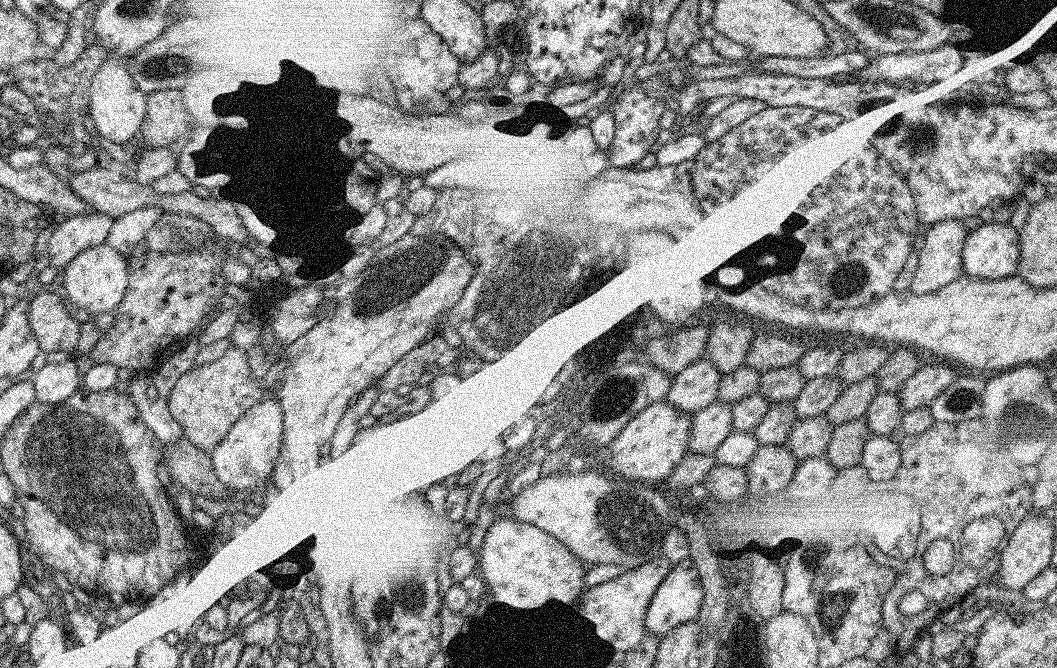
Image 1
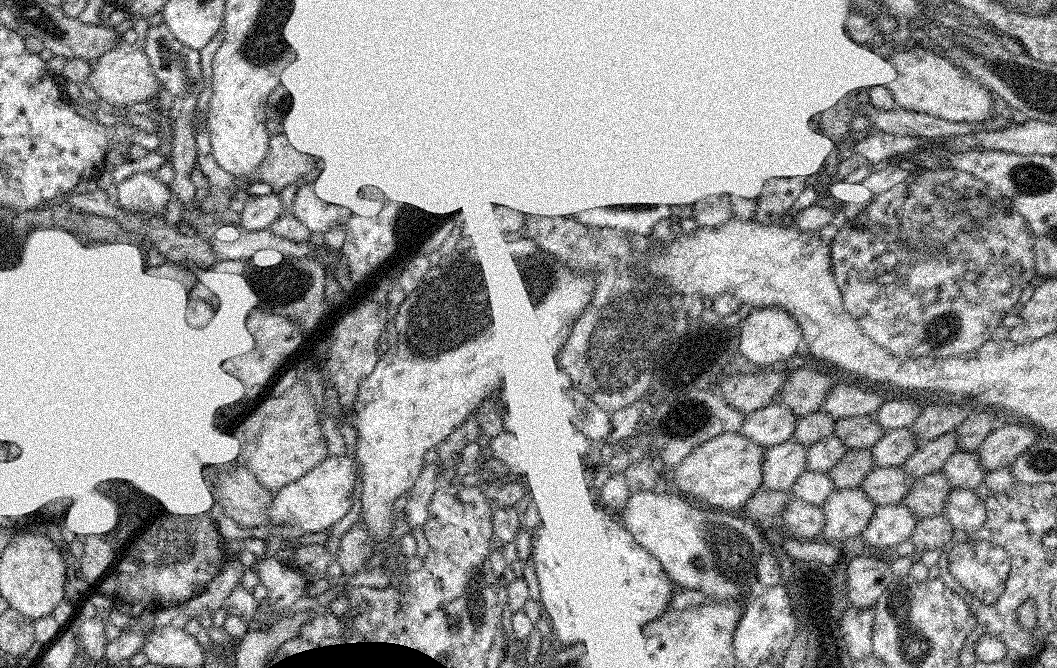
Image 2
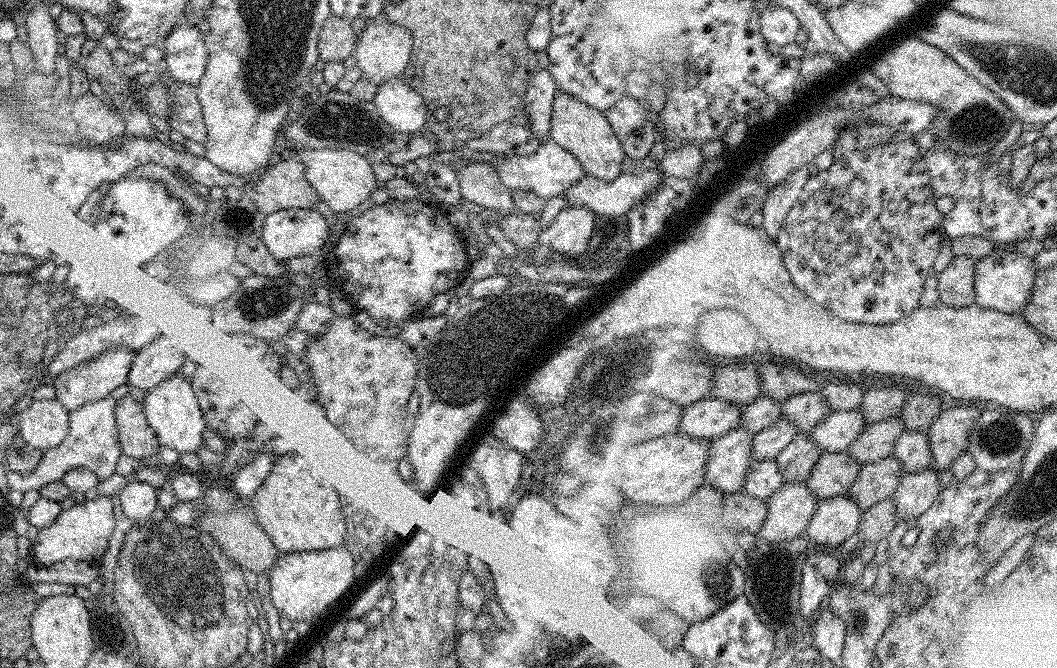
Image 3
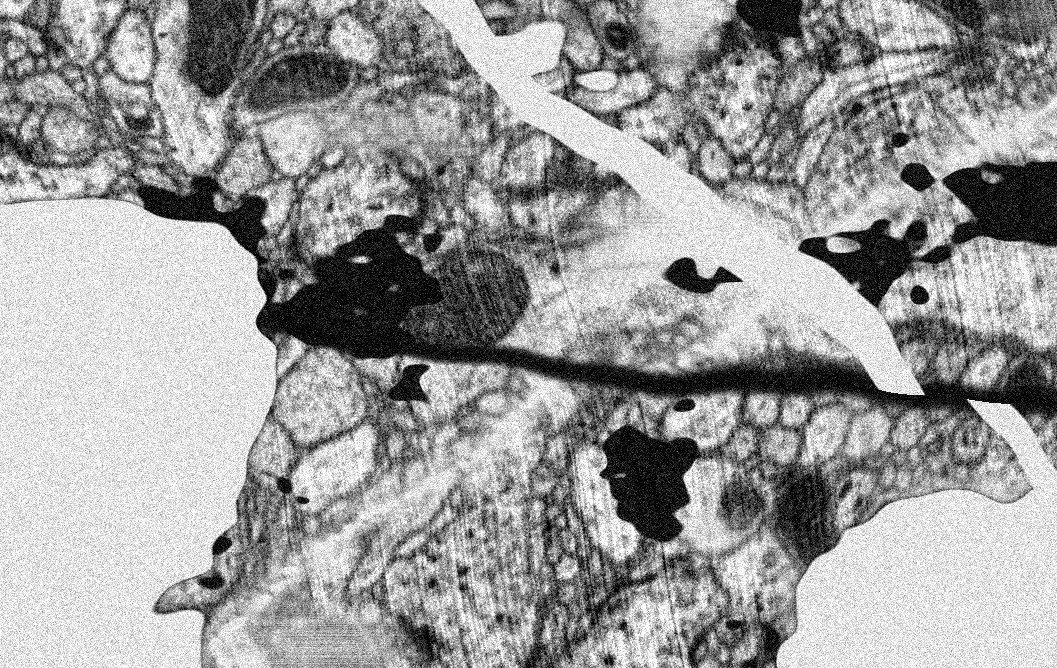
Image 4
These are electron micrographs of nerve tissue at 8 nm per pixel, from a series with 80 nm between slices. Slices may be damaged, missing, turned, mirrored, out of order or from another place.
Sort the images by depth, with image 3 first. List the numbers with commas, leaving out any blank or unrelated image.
3, 4, 2, 1

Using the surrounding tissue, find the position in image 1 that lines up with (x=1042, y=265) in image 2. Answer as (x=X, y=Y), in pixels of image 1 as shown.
(x=923, y=209)

